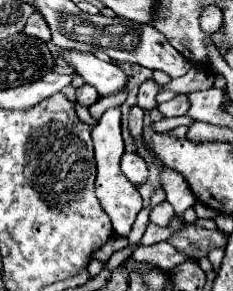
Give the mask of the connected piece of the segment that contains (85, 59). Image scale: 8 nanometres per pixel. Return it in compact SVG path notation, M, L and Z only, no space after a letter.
M59 50L57 56L61 60L67 60L85 82L97 88L101 96L109 96L127 86L125 72L113 62L99 60L95 54L79 50Z

